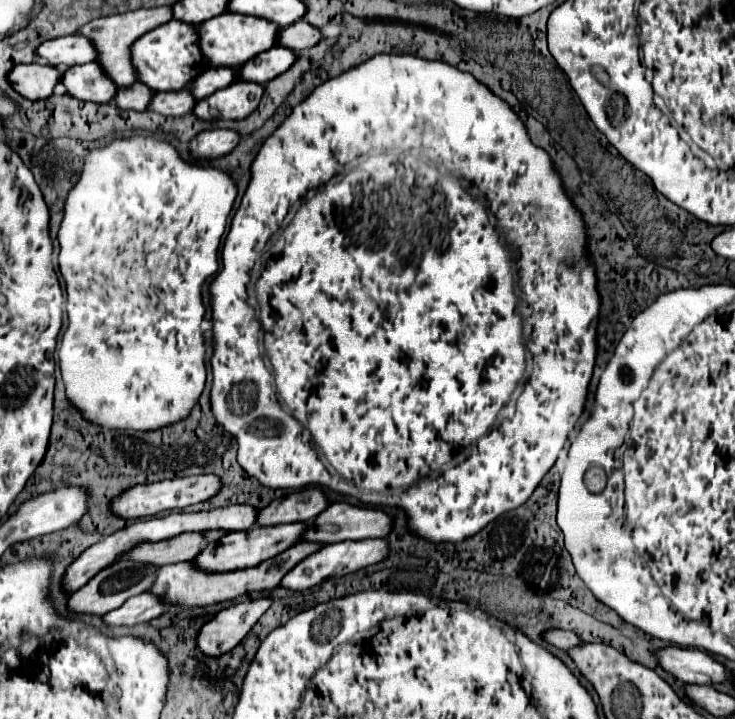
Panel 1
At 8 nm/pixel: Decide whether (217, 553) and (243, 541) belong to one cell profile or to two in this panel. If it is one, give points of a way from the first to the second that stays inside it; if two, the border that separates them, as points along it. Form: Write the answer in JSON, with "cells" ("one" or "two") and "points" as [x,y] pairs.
{"cells":"one","points":[[231,553]]}

